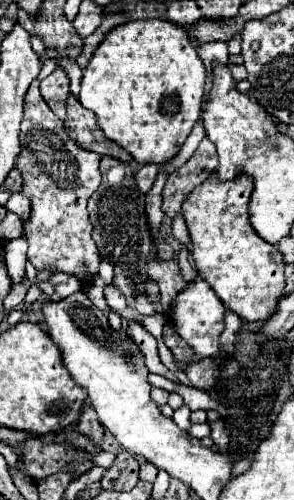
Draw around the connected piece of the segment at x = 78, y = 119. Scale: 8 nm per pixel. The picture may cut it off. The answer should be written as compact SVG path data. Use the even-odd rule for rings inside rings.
M73 94L67 98L65 128L67 128L69 136L85 150L97 152L101 156L111 156L111 158L117 158L123 162L131 162L131 154L127 154L127 150L123 150L121 146L117 146L115 142L105 138L105 134L99 130L95 114L91 110L83 108L81 102Z

